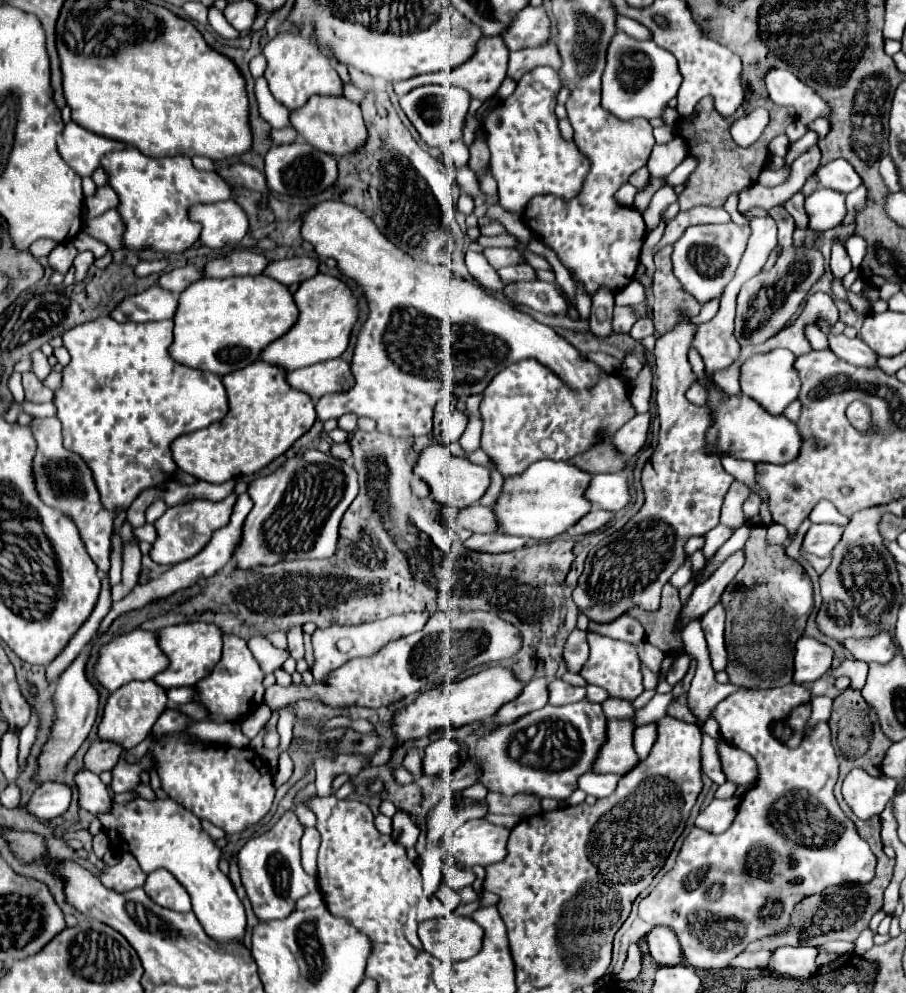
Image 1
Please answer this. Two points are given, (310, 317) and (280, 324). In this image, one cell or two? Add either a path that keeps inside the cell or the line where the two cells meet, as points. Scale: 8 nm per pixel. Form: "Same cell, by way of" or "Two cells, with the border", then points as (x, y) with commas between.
Two cells, with the border (260, 360), (261, 353), (270, 344), (284, 337), (293, 328), (293, 325), (297, 324), (300, 317), (300, 309), (297, 307), (294, 294)

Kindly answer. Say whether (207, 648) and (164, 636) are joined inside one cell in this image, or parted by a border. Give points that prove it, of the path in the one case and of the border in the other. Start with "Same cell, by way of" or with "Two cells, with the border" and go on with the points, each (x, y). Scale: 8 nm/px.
Same cell, by way of (196, 654)

